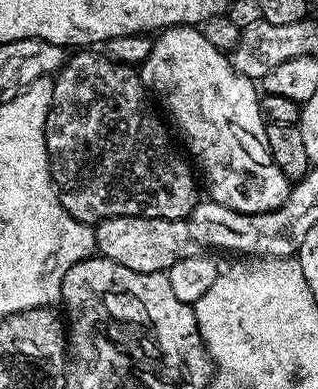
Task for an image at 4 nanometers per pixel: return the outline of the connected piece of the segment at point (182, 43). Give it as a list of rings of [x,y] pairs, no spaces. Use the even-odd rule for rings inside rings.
[[[177,26],[162,31],[154,39],[148,57],[140,65],[139,75],[143,85],[153,92],[157,100],[159,98],[169,112],[170,121],[177,123],[190,139],[189,150],[196,158],[196,165],[199,164],[205,174],[203,182],[212,201],[242,214],[273,211],[285,202],[290,194],[291,180],[277,167],[269,152],[268,125],[263,117],[258,87],[252,79],[237,73],[228,55],[206,40],[200,29]]]

